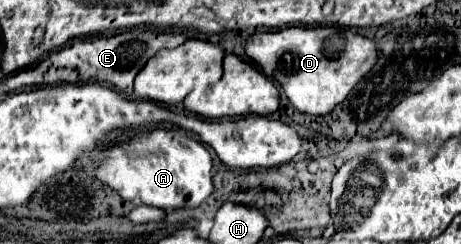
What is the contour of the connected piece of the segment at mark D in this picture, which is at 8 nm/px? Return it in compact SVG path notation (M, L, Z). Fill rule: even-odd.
M318 26L318 28L282 28L248 38L246 54L264 70L264 74L276 80L284 88L290 104L312 116L324 116L342 104L354 86L372 70L378 62L376 44L348 28Z

